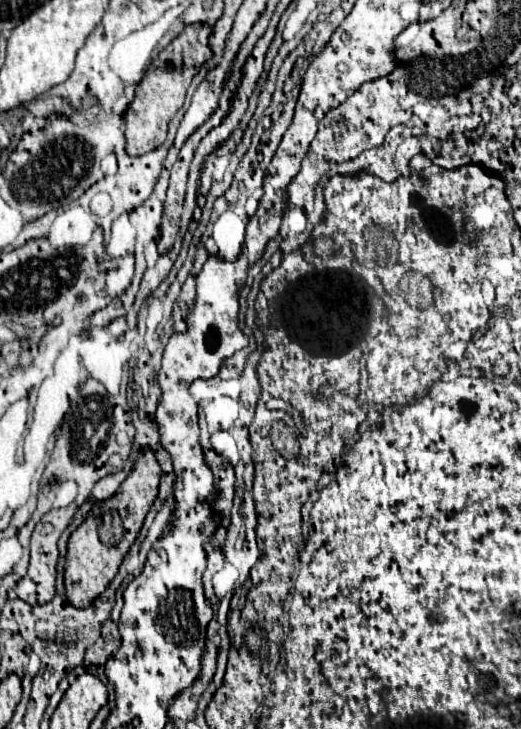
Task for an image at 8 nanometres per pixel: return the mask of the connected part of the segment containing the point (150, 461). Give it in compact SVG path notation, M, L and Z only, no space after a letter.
M142 449L134 461L132 471L122 481L116 495L102 501L100 505L94 505L94 509L88 513L88 521L84 519L84 523L70 535L66 569L64 569L64 585L66 585L66 597L74 607L88 607L118 573L124 555L128 553L130 545L138 537L142 521L158 495L160 475L162 469L152 449Z

